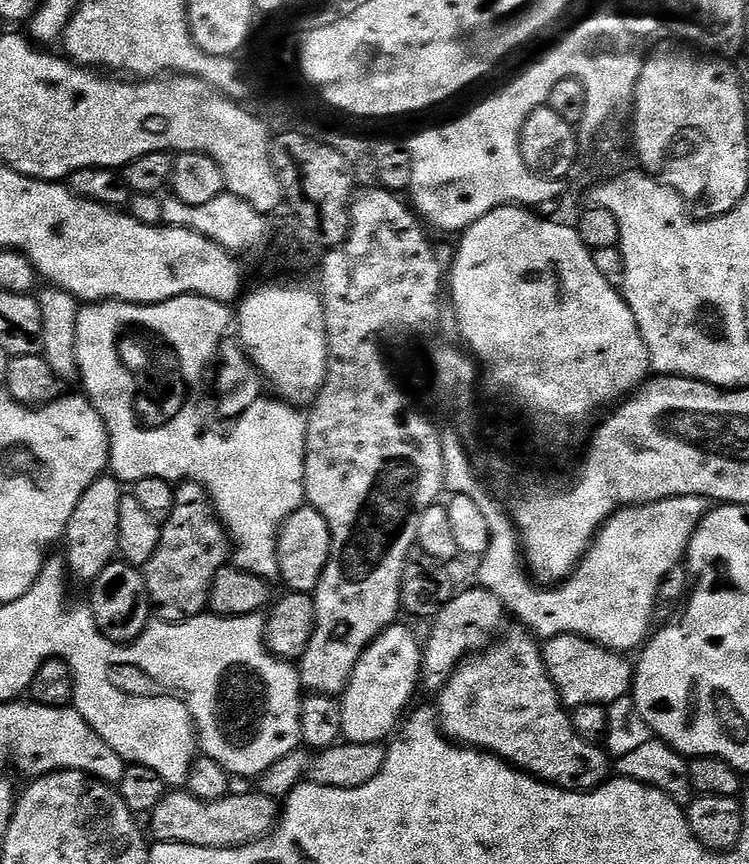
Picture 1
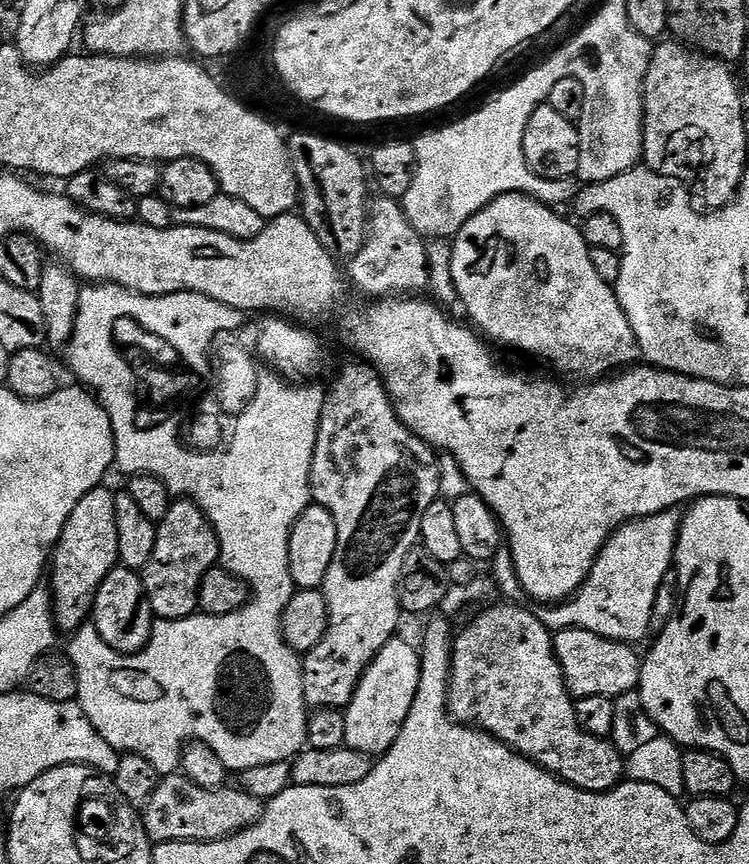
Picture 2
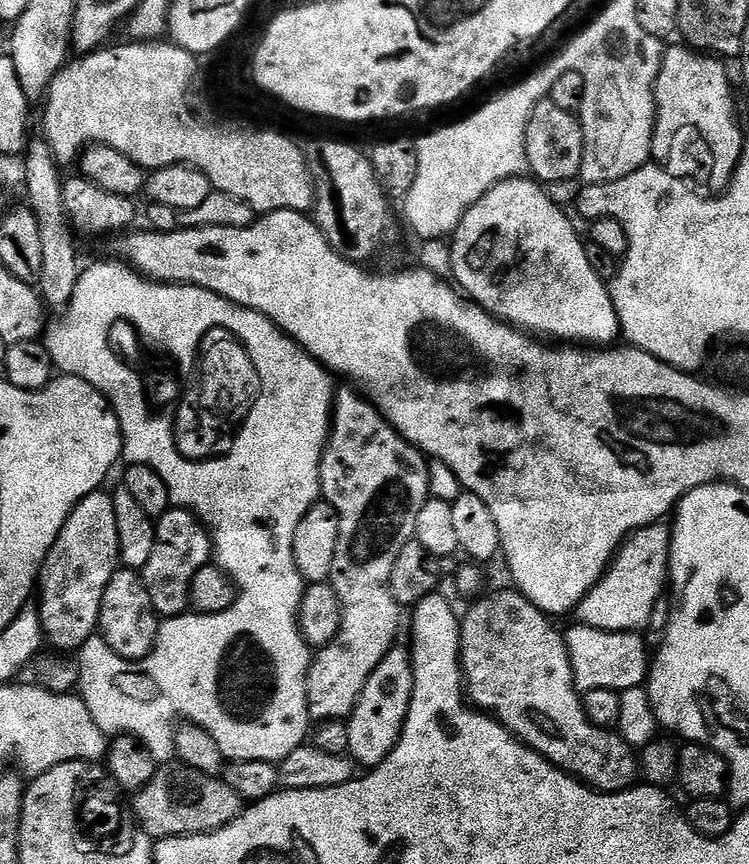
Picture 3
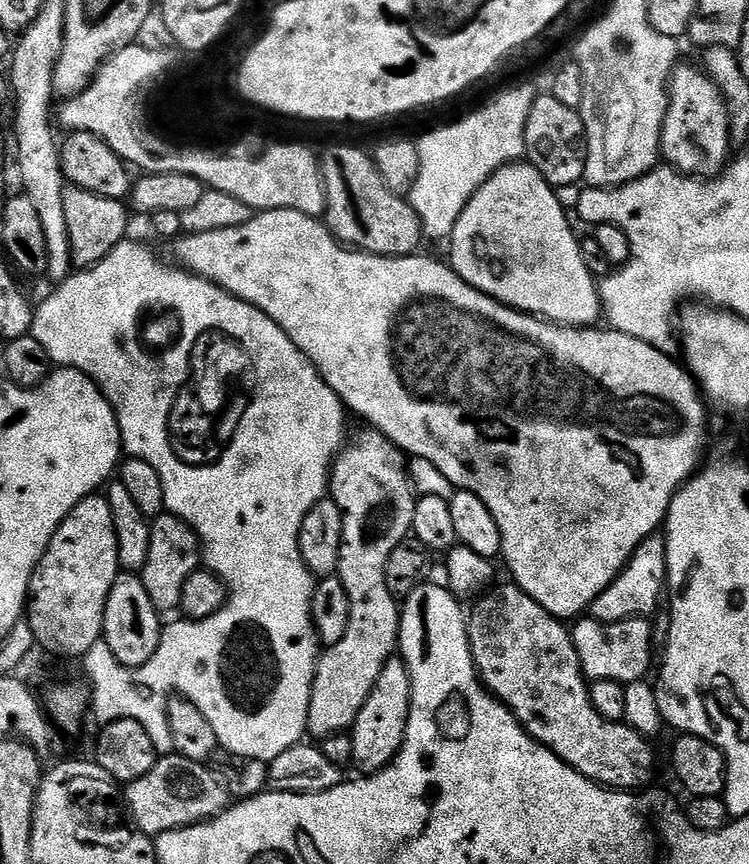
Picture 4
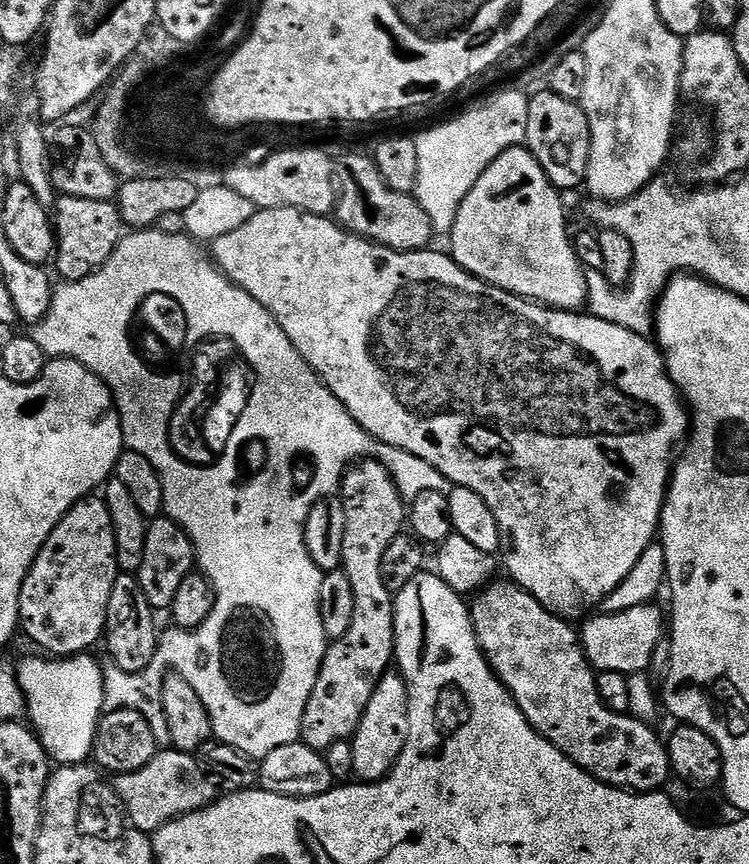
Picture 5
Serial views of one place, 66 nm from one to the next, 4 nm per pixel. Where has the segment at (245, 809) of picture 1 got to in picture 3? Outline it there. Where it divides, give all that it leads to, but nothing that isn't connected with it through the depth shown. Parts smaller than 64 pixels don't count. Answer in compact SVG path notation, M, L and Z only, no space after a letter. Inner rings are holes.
M172 762L169 768L157 767L154 778L150 778L150 782L141 792L135 793L133 800L136 800L132 804L133 810L136 811L135 823L146 835L151 836L153 841L175 836L197 836L203 832L216 832L222 826L229 824L242 811L240 796L234 794L230 786L226 786L223 778L207 776L179 762Z

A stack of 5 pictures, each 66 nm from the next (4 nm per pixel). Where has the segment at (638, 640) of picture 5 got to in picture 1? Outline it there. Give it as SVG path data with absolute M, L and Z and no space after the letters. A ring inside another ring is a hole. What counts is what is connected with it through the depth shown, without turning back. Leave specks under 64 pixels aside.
M562 634L543 641L542 651L546 670L556 683L560 702L569 710L583 704L609 706L616 699L631 693L634 664L627 655L612 652L593 640L587 640L574 634Z

